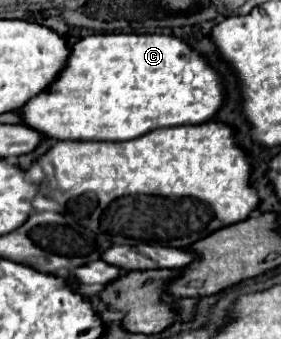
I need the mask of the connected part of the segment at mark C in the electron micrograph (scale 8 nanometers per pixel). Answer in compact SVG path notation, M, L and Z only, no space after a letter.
M95 33L69 47L65 67L55 81L21 107L23 123L53 141L129 141L159 127L199 125L223 105L221 77L187 43L171 35Z

